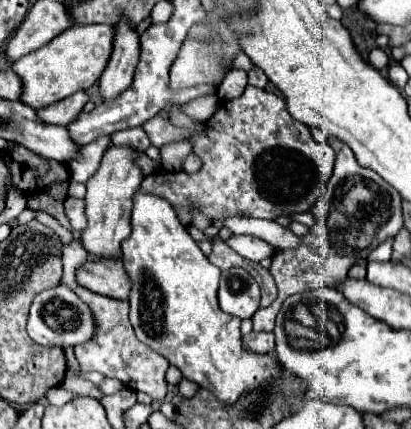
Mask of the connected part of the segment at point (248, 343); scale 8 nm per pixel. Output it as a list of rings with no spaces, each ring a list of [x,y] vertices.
[[[249,333],[243,337],[243,347],[251,353],[271,353],[275,349],[273,333]]]

